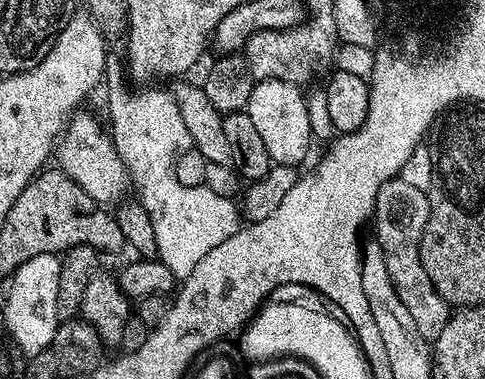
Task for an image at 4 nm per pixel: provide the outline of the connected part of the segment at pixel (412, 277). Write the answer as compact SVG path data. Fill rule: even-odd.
M400 176L385 181L376 193L375 240L383 248L384 264L390 273L391 282L395 285L396 295L406 305L410 315L414 317L420 334L428 342L437 340L443 332L451 313L447 302L443 301L431 284L431 278L423 274L423 264L419 258L419 244L422 243L423 230L430 216L430 200L426 191L412 187Z

